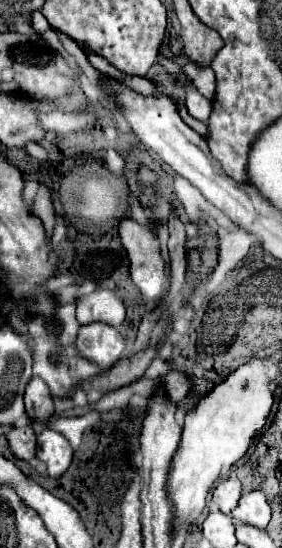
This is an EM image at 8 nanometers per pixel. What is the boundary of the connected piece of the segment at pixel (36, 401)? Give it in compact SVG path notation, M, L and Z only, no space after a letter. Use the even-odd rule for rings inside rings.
M33 378L25 390L25 414L39 426L47 426L49 418L55 414L49 386L41 378Z

